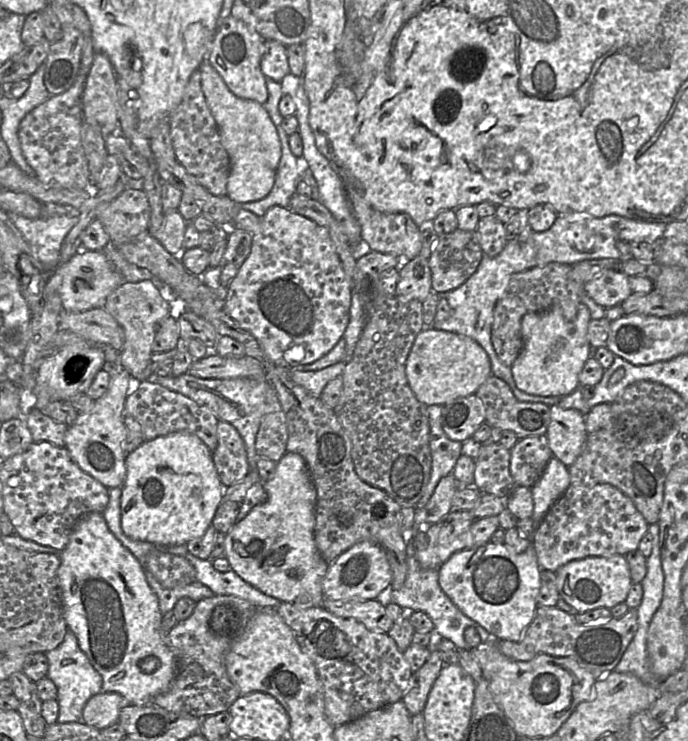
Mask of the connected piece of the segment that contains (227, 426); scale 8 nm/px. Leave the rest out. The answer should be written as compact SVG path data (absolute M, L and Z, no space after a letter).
M219 420L218 444L212 451L213 461L224 487L229 487L246 477L249 463L245 443L238 430L230 423Z

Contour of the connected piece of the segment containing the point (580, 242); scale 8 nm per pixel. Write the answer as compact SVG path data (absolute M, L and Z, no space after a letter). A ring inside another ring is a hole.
M566 212L558 214L552 226L542 232L532 231L525 242L516 239L508 241L503 250L495 257L483 254L476 271L459 287L449 292L437 294L439 298L445 298L452 308L451 316L430 326L437 330L443 330L461 334L474 339L487 353L493 376L505 381L511 388L515 397L522 402L539 402L552 406L558 404L564 396L538 396L521 391L515 384L511 367L505 365L498 358L491 342L491 329L494 317L495 305L507 288L512 275L557 262L573 265L577 262L593 259L620 259L620 252L616 247L618 241L642 241L649 243L644 236L629 235L622 231L620 225L608 223L606 225L583 225L581 219L595 218L584 212Z

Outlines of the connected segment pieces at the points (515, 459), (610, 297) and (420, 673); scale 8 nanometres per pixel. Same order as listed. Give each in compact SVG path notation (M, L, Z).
M546 434L519 439L510 450L510 474L516 486L532 488L553 458Z
M605 270L584 285L584 294L603 308L620 305L631 294L629 277L617 270Z
M431 649L424 665L412 673L409 688L401 699L411 715L423 712L429 692L443 666L439 651Z

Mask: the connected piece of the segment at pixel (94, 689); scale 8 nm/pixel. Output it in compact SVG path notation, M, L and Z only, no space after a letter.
M69 629L63 642L55 649L45 653L48 660L47 677L57 688L59 705L58 723L83 722L82 713L85 704L94 695L102 691L103 679L91 665L85 653L80 649L75 634Z

